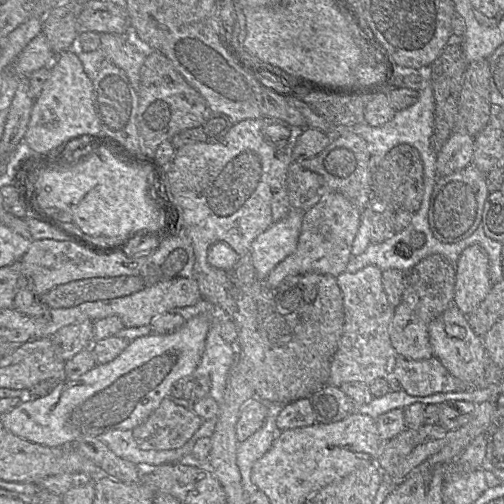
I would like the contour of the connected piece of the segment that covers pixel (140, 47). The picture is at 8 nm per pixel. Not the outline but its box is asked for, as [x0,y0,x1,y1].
[99,29,153,93]

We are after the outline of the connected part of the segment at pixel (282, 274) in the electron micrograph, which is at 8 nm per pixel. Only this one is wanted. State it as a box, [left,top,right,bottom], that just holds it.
[265,193,361,288]

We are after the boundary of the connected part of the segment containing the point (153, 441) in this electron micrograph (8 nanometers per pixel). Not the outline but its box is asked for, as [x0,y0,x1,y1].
[132,396,203,450]

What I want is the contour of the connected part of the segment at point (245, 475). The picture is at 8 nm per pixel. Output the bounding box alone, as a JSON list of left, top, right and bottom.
[236,403,285,496]

